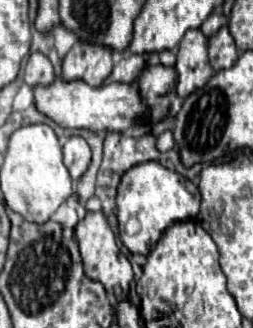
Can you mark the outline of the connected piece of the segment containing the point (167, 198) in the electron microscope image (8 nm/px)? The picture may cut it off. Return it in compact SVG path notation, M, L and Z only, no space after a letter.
M150 160L136 164L122 176L118 184L116 206L118 206L120 238L124 246L132 254L148 256L168 226L172 226L174 222L194 220L198 216L200 196L198 196L198 188L190 180L184 182L178 172L164 168L156 160Z

